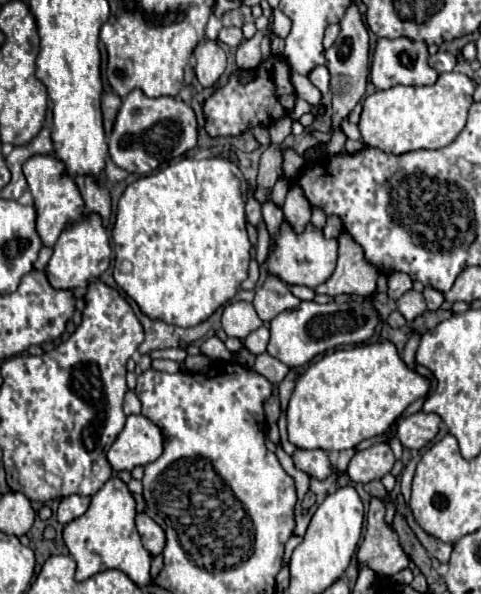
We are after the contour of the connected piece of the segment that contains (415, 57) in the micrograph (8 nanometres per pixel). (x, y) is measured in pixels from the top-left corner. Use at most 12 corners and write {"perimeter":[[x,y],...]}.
{"perimeter":[[379,39],[371,63],[377,89],[433,85],[427,47]]}

